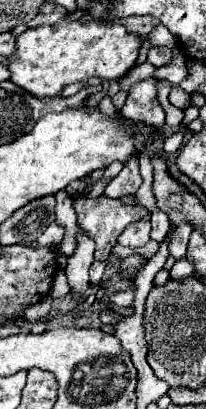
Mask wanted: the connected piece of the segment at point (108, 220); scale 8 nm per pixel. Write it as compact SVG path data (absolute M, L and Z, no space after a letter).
M73 197L73 209L77 211L79 227L95 241L95 259L107 261L109 251L117 243L119 233L129 223L141 221L143 217L151 215L143 207L129 207L121 199L107 199L107 197Z

